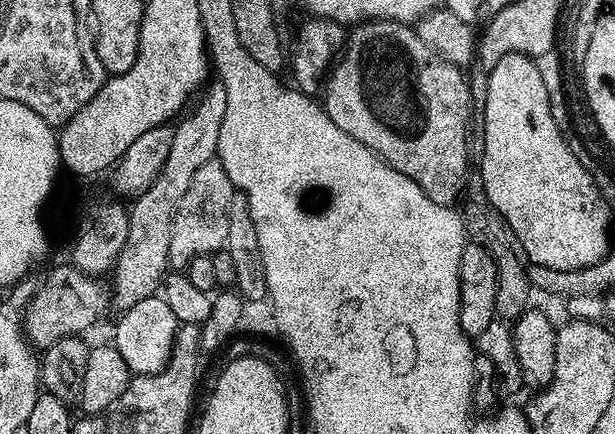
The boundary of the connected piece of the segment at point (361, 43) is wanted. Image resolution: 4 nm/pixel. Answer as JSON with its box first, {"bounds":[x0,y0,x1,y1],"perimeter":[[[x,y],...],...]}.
{"bounds":[321,19,473,206],"perimeter":[[[372,19],[350,28],[345,46],[332,66],[321,92],[321,106],[337,129],[349,133],[353,141],[361,141],[374,155],[380,155],[397,173],[405,173],[409,181],[421,189],[437,205],[452,206],[467,187],[468,127],[473,112],[472,84],[460,68],[445,61],[421,37],[414,26],[395,23],[391,19]]]}

